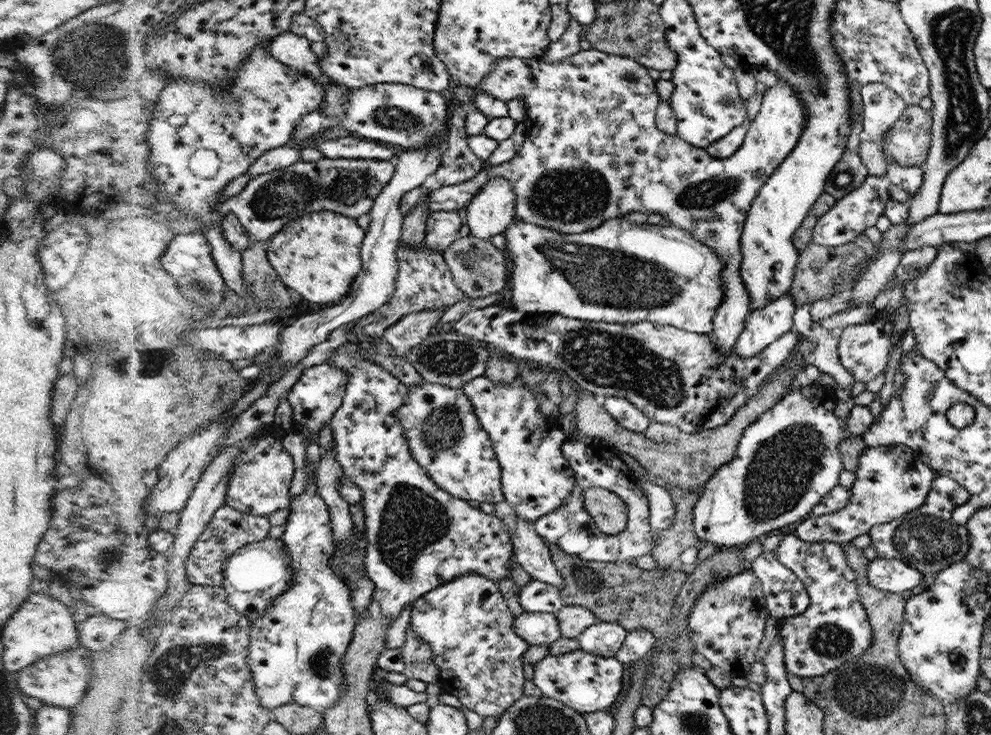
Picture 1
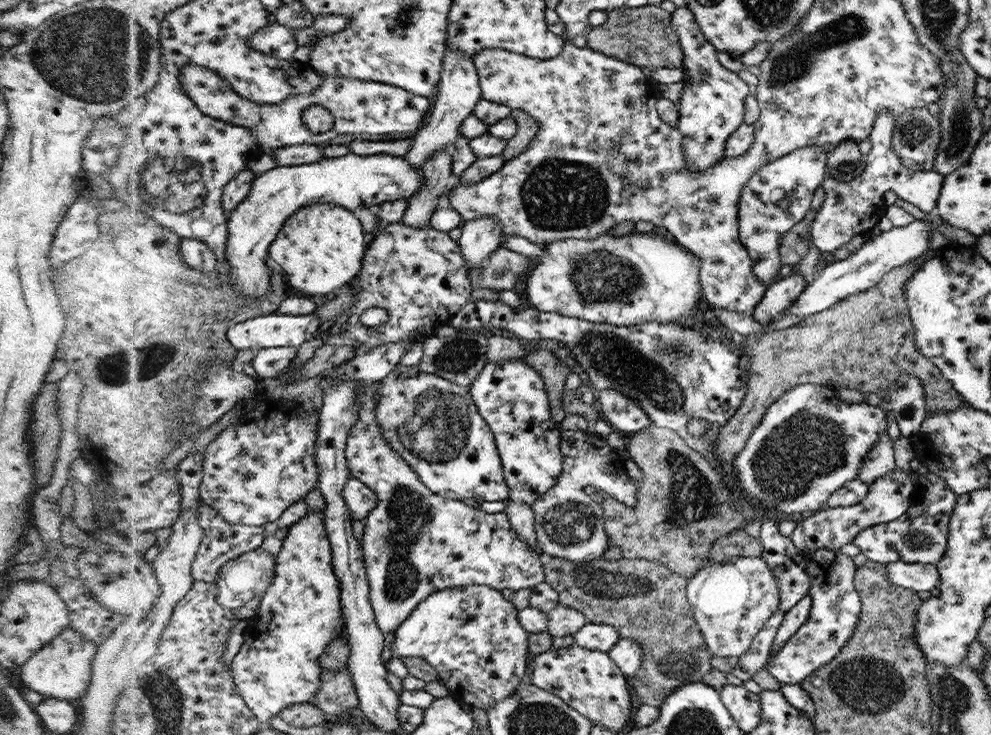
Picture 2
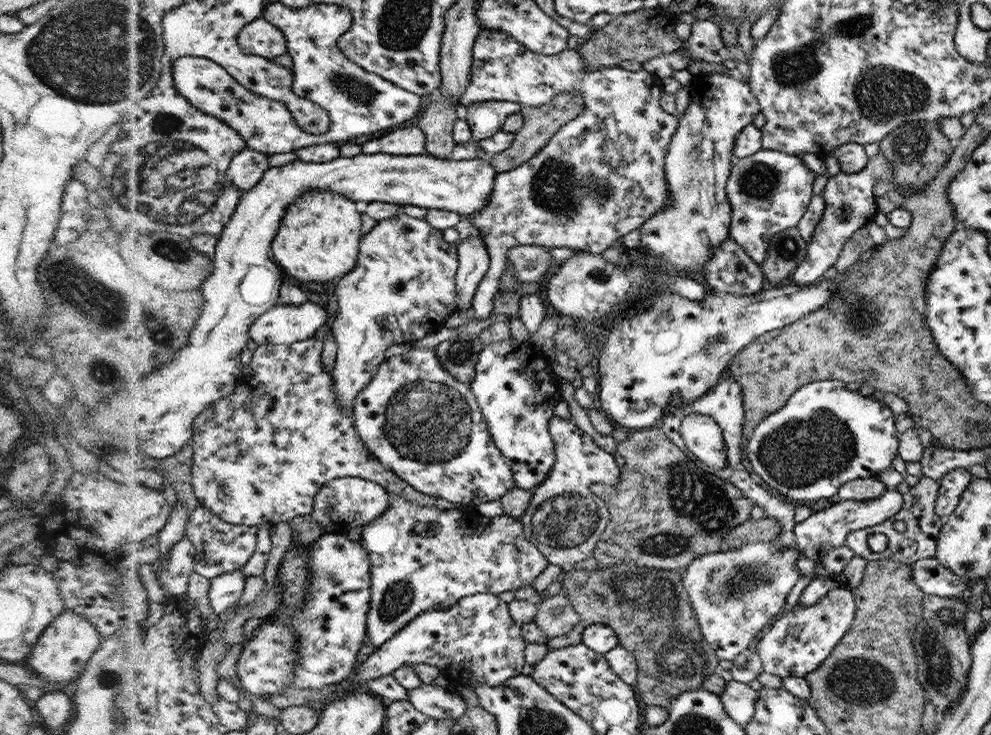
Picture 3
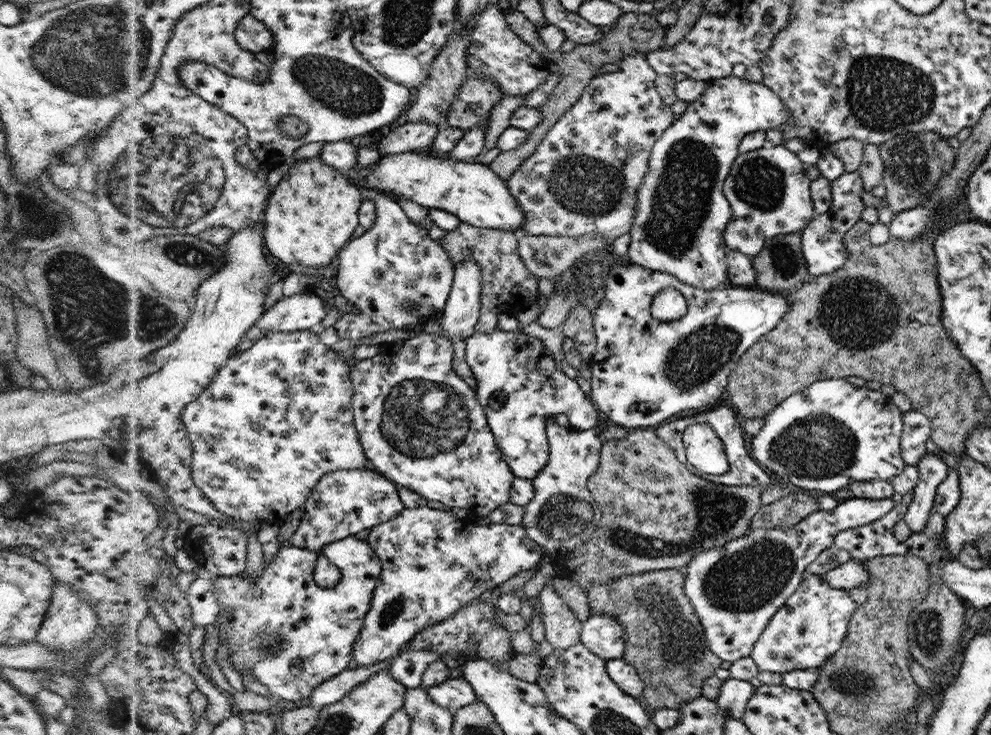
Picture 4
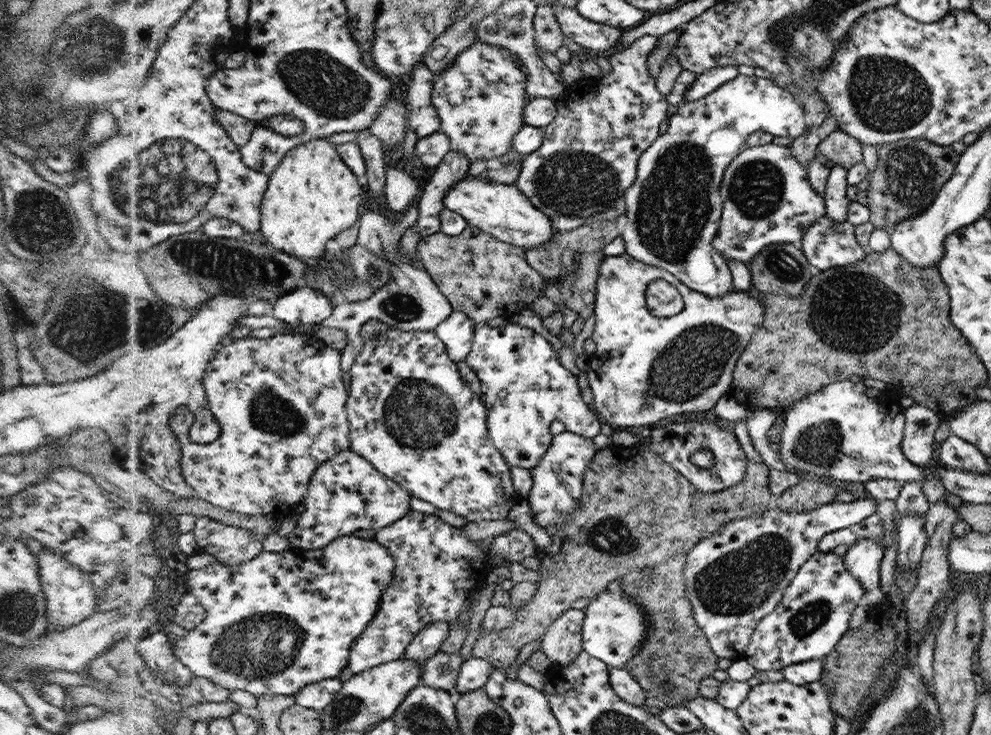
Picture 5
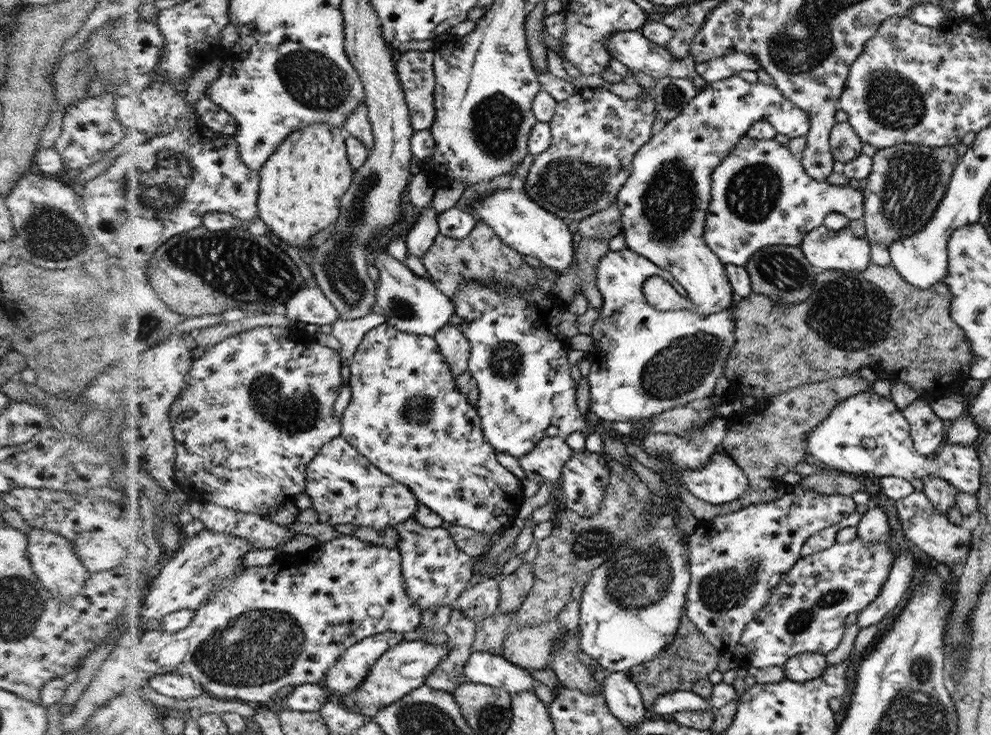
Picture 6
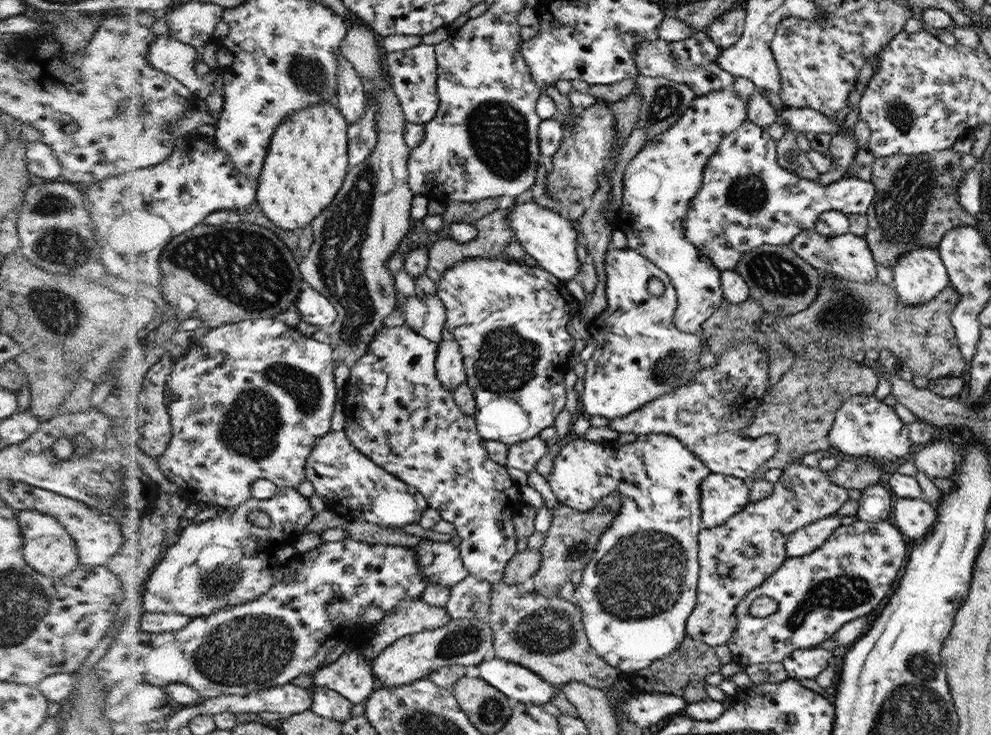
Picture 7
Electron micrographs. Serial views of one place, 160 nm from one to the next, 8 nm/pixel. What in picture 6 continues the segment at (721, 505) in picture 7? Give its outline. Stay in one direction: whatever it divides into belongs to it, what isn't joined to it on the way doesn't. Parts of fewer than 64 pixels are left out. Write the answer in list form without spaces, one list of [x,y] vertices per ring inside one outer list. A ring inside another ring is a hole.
[[[718,449],[711,462],[700,470],[688,470],[680,476],[682,484],[700,500],[710,504],[726,504],[742,499],[747,488],[748,478],[742,472],[742,466],[731,456]]]

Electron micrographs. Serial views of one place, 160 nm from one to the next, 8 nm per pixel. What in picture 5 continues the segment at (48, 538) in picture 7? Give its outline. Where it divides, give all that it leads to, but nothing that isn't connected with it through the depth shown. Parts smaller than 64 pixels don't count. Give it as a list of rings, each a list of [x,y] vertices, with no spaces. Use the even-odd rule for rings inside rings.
[[[46,547],[36,555],[42,590],[46,599],[49,631],[62,631],[69,626],[80,624],[86,617],[97,611],[97,600],[90,575],[82,572],[63,556],[58,556]]]

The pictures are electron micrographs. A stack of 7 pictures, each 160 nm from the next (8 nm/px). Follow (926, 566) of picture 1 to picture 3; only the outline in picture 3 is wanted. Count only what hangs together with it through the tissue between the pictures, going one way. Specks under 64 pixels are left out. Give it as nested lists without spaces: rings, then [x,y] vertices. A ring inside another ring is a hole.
[[[922,477],[920,482],[910,487],[908,493],[903,494],[903,508],[898,514],[875,527],[853,531],[847,537],[845,546],[854,551],[856,556],[862,556],[867,561],[888,559],[900,561],[904,564],[912,564],[920,559],[935,558],[937,539],[946,521],[945,517],[938,516],[935,513],[935,502],[938,495],[939,482]],[[878,533],[888,537],[888,546],[882,552],[874,552],[868,546],[870,535]]]

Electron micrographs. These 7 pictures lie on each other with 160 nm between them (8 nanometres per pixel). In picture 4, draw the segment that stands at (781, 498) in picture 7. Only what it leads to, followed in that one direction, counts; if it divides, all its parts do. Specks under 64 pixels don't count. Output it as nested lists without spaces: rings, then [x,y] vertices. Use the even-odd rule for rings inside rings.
[[[843,498],[830,511],[818,510],[803,518],[796,526],[784,531],[782,528],[755,528],[746,535],[728,541],[724,547],[701,552],[683,569],[686,573],[684,590],[695,607],[695,611],[705,634],[709,649],[722,660],[734,662],[751,656],[759,636],[770,625],[771,618],[780,607],[795,594],[807,567],[822,552],[835,543],[835,537],[844,530],[874,523],[882,519],[893,508],[891,498],[870,500],[863,498]]]

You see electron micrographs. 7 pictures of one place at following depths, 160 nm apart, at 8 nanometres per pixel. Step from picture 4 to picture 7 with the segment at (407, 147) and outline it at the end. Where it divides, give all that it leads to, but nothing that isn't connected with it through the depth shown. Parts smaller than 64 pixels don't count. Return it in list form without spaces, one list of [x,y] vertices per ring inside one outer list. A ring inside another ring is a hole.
[[[421,43],[404,51],[384,53],[386,74],[390,76],[390,82],[395,89],[396,96],[402,102],[403,112],[407,122],[426,125],[435,118],[436,104],[436,54],[434,45]]]

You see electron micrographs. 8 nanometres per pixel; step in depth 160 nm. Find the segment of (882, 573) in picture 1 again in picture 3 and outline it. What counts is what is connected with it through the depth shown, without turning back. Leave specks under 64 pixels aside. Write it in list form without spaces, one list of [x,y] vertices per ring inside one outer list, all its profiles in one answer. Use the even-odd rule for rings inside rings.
[[[935,558],[917,560],[911,564],[914,584],[932,596],[960,596],[964,590],[970,588],[970,582],[964,580],[958,573],[952,571]]]

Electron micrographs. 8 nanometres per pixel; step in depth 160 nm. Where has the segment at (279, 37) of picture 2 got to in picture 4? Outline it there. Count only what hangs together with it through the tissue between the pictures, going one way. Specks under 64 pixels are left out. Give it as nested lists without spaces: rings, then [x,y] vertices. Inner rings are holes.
[[[248,15],[237,30],[240,44],[252,53],[272,52],[275,48],[275,32],[259,18]]]

